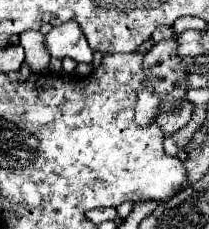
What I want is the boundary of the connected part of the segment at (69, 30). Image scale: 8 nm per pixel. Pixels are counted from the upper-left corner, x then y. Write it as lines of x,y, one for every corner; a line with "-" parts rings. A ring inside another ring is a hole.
66,22
62,26
54,26
44,40
44,46
52,58
72,58
76,62
92,62
92,50
82,34
80,26
74,22

